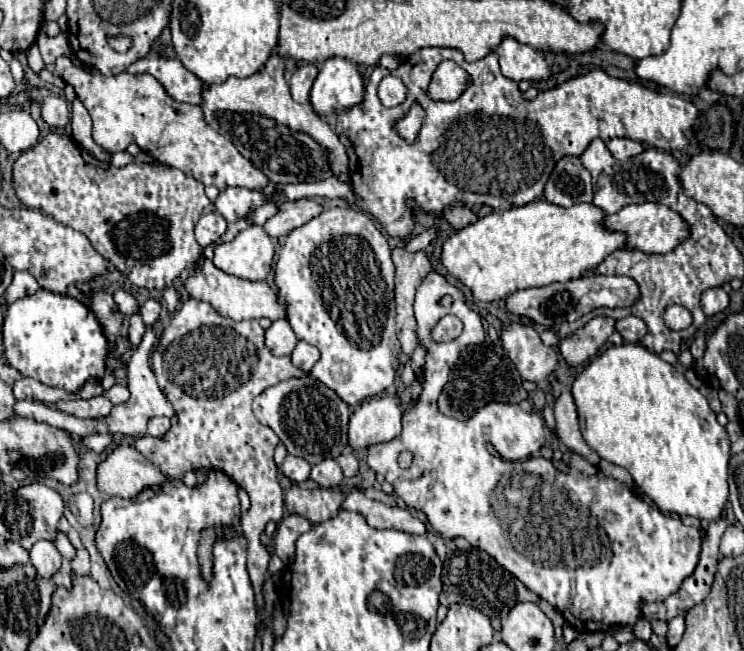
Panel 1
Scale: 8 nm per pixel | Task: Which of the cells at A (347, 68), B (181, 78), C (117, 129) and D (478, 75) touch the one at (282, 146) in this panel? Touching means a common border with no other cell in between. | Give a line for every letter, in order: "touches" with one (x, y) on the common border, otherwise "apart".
A: touches (315, 111)
B: touches (202, 96)
C: touches (233, 144)
D: touches (341, 142)

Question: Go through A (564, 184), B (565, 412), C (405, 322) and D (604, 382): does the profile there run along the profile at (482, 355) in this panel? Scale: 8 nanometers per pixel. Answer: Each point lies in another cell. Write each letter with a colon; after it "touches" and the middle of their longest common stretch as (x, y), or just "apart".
A: apart
B: apart
C: apart
D: apart

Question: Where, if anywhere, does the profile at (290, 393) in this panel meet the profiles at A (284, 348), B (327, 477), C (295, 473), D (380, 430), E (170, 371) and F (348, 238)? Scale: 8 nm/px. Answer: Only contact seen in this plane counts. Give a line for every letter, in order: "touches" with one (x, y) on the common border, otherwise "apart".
A: apart
B: touches (323, 459)
C: touches (301, 457)
D: touches (347, 428)
E: touches (261, 393)
F: touches (332, 390)

